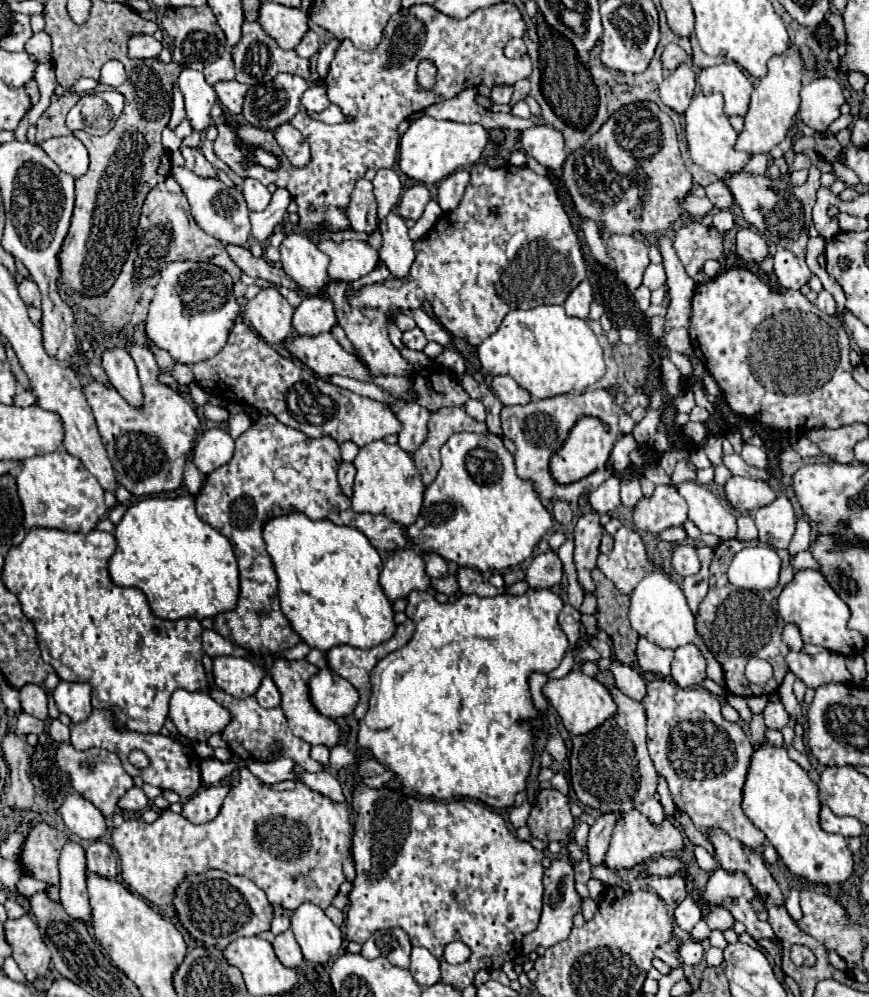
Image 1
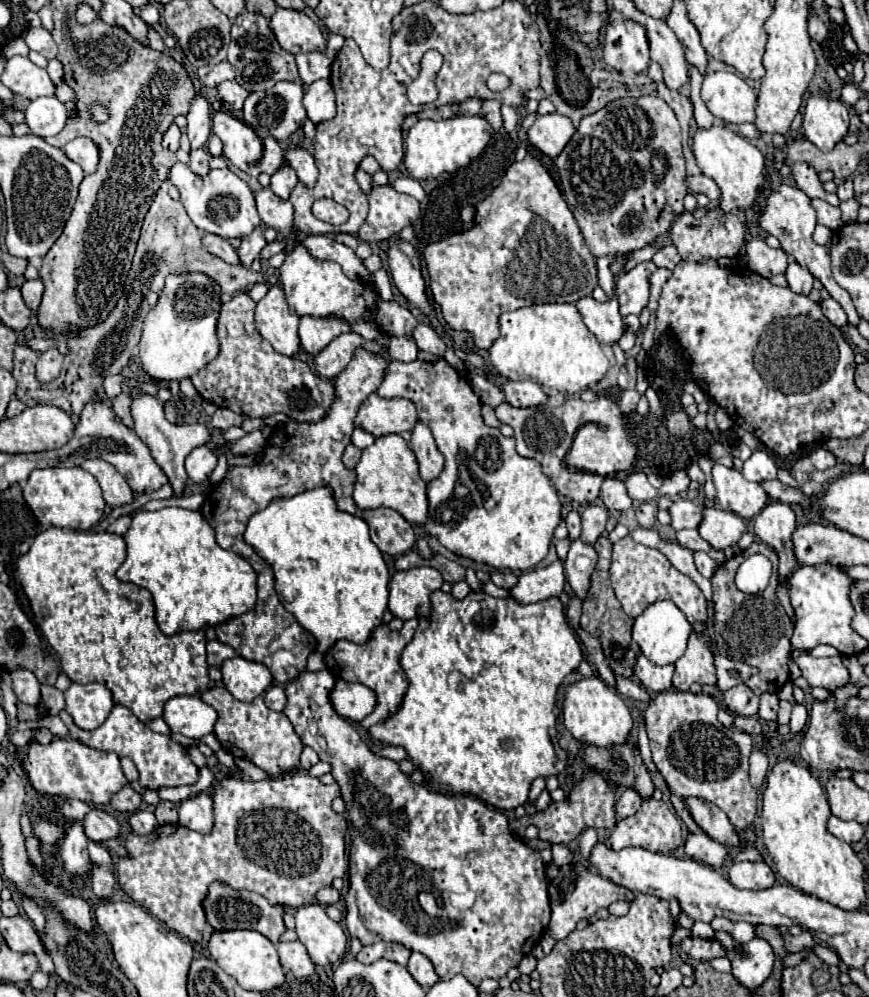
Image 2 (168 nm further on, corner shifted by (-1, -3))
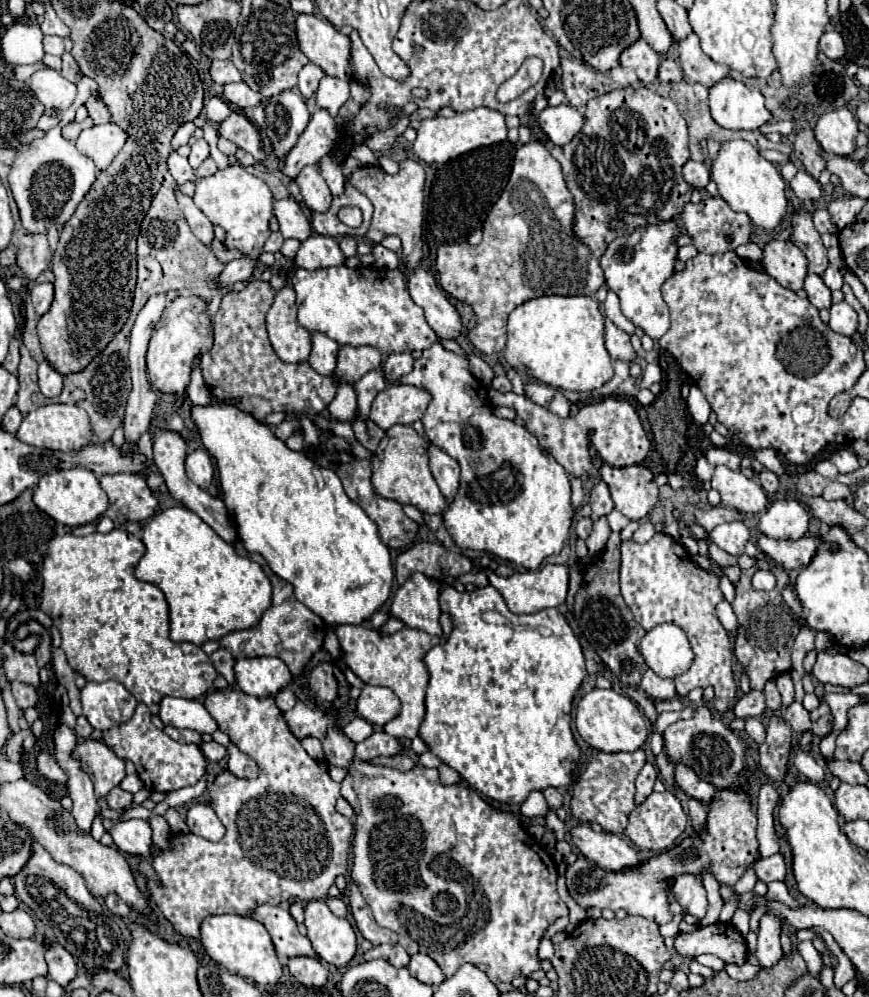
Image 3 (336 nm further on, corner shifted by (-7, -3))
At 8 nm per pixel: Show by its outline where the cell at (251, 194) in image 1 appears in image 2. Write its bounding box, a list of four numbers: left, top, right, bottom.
[255,189,293,233]

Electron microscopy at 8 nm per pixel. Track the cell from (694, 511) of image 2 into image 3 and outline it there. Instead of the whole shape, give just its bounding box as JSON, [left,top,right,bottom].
[695,507,743,533]

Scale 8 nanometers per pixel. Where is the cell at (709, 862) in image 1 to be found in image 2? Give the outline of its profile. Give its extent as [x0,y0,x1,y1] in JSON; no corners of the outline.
[685,829,731,867]

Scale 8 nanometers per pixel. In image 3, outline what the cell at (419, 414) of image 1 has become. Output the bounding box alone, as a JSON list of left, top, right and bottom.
[429,445,459,501]

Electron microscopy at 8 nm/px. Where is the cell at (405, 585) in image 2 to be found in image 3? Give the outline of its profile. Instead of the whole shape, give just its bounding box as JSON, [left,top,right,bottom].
[391,573,441,635]

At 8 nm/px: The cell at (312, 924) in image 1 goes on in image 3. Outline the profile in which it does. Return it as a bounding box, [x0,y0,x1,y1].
[305,901,357,965]

